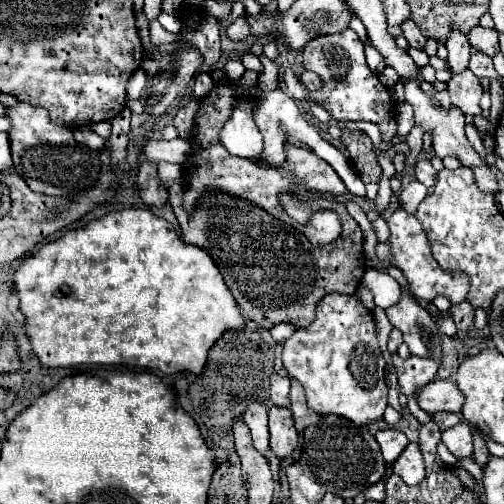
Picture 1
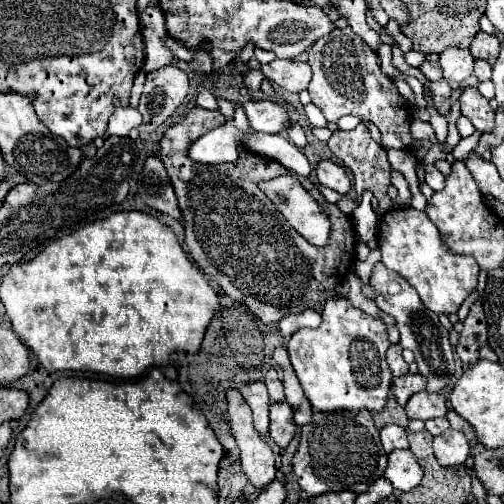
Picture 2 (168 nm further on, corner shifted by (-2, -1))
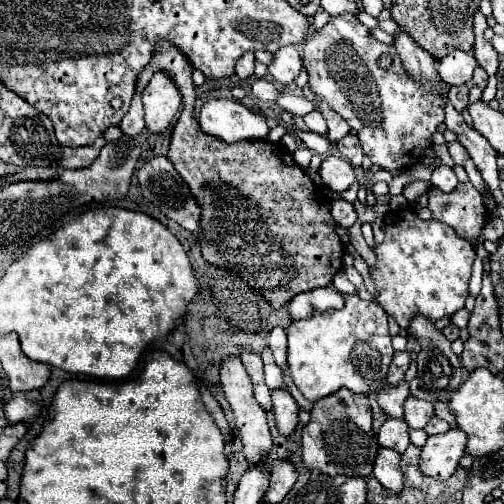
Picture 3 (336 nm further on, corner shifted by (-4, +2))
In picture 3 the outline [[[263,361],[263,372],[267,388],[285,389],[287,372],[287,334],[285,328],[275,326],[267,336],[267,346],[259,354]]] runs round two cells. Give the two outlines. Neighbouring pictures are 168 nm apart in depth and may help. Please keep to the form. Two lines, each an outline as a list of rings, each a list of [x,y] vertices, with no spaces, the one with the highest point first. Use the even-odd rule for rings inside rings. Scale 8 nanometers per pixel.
[[[275,326],[267,336],[267,345],[270,347],[274,360],[283,372],[287,372],[287,334],[285,328]]]
[[[268,345],[264,347],[259,355],[263,361],[263,372],[267,388],[270,388],[270,390],[285,389],[285,372],[276,364],[270,347]]]

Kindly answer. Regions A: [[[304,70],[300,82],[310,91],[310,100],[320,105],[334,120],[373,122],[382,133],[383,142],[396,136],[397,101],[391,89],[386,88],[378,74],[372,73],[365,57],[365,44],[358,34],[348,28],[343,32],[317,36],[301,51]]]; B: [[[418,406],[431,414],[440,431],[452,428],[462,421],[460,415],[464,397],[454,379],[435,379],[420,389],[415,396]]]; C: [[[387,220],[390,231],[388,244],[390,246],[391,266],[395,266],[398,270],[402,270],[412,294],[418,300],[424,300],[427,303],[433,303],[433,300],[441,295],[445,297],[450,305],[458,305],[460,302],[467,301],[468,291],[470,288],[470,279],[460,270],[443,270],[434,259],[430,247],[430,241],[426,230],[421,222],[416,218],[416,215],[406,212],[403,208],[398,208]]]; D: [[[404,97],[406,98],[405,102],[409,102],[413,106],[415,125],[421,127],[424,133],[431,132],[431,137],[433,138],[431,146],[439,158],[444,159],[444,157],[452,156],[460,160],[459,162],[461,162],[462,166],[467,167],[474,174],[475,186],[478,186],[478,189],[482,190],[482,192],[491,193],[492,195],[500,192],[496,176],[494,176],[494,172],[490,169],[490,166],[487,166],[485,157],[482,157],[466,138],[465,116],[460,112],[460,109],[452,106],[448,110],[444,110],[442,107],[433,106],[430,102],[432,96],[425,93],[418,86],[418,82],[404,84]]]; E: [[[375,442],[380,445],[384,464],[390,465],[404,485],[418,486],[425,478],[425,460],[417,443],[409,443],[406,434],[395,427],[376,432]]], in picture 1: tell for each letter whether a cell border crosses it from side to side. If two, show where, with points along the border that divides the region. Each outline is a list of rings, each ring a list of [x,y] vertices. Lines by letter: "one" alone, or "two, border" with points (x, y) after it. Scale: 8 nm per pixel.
A: two, border (304, 69), (310, 69), (321, 83), (317, 90), (310, 92)
B: two, border (459, 414), (452, 411), (438, 411), (431, 415)
C: one
D: one
E: two, border (409, 443), (398, 454), (388, 464)

